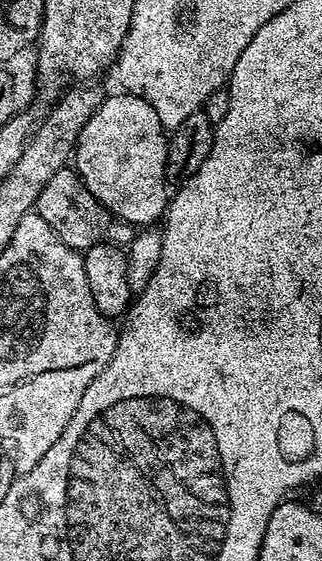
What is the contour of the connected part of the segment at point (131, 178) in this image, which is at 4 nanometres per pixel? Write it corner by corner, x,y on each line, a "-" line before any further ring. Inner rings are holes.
125,92
117,93
103,99
98,110
81,130
75,150
74,168
88,190
104,204
111,215
135,226
153,225
165,215
169,205
170,192
166,190
168,136
150,102

